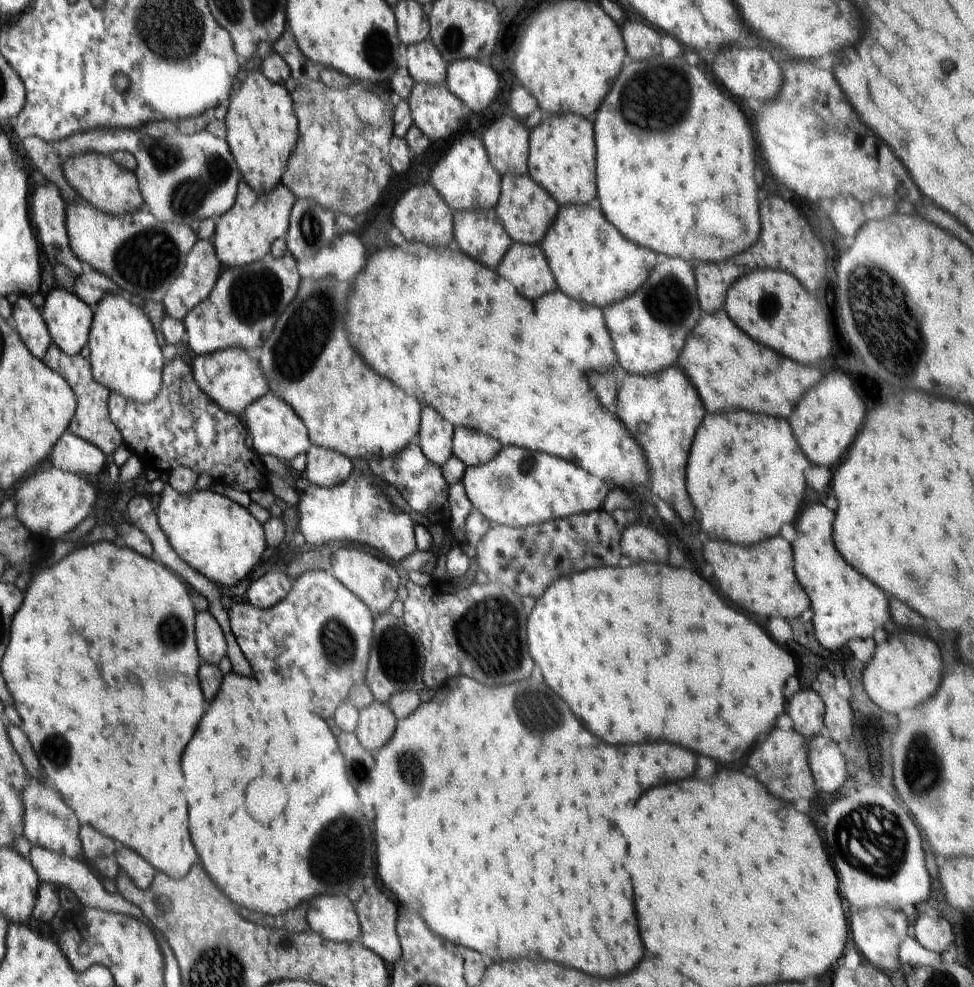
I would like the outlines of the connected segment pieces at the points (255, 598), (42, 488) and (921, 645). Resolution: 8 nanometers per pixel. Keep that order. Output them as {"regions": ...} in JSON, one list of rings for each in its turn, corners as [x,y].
{"regions":[[[[279,569],[266,571],[250,584],[247,593],[249,603],[259,609],[272,608],[286,598],[291,589],[291,579]]],[[[56,467],[27,476],[11,495],[16,502],[15,517],[29,528],[30,532],[44,535],[50,540],[54,538],[54,541],[72,532],[96,504],[96,490],[92,484],[88,484],[80,474],[70,474]]],[[[914,632],[892,634],[888,640],[878,634],[875,647],[872,660],[862,672],[864,690],[880,708],[896,715],[899,722],[904,722],[904,708],[920,704],[938,690],[938,682],[942,680],[940,650],[930,638],[922,638]]]]}

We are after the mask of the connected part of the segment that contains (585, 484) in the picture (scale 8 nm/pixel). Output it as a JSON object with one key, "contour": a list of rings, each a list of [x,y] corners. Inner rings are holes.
{"contour":[[[502,446],[498,456],[488,464],[466,467],[462,486],[473,508],[489,520],[490,526],[522,528],[602,509],[612,489],[570,461],[518,446]]]}

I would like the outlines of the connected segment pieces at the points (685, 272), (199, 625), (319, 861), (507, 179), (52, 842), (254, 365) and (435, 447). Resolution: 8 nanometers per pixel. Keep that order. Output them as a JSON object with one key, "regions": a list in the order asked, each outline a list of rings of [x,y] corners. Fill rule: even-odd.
{"regions":[[[[658,254],[656,262],[648,280],[633,295],[601,308],[618,363],[624,372],[640,376],[650,376],[677,365],[686,336],[698,324],[702,313],[693,263],[664,254]]],[[[197,611],[195,634],[202,661],[217,665],[227,655],[224,632],[210,611]]],[[[232,670],[223,675],[220,690],[210,702],[198,728],[200,748],[196,730],[182,756],[190,836],[202,868],[234,904],[278,916],[316,896],[345,893],[356,884],[356,880],[362,882],[376,864],[374,832],[366,822],[356,788],[348,782],[346,761],[338,748],[338,741],[322,718],[304,714],[298,730],[296,724],[290,724],[282,706],[276,702],[270,704],[268,698],[262,696],[262,686],[256,678],[244,678]],[[264,774],[280,778],[280,784],[288,790],[286,832],[274,834],[276,838],[270,838],[272,826],[252,820],[244,806],[246,786]]],[[[530,175],[500,176],[500,196],[494,210],[514,243],[540,245],[554,222],[558,208],[558,202],[544,188],[538,186]]],[[[30,777],[29,787],[23,793],[25,804],[24,834],[32,846],[42,846],[46,850],[57,852],[78,859],[80,854],[80,824],[68,802],[57,792],[50,783],[41,784],[41,781]]],[[[228,348],[209,355],[196,355],[194,360],[190,361],[190,366],[192,376],[202,392],[206,392],[206,396],[214,404],[218,404],[218,408],[222,408],[224,412],[232,412],[234,416],[242,417],[249,404],[269,391],[268,380],[258,366],[258,361],[252,360],[244,348]]],[[[422,404],[421,414],[418,446],[428,460],[442,466],[453,455],[454,428],[430,404]]]]}

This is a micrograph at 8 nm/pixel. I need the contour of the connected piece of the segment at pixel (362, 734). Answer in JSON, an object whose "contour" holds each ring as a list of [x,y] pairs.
{"contour":[[[374,701],[368,708],[359,710],[356,738],[364,750],[374,754],[392,738],[396,726],[397,720],[388,703]]]}

